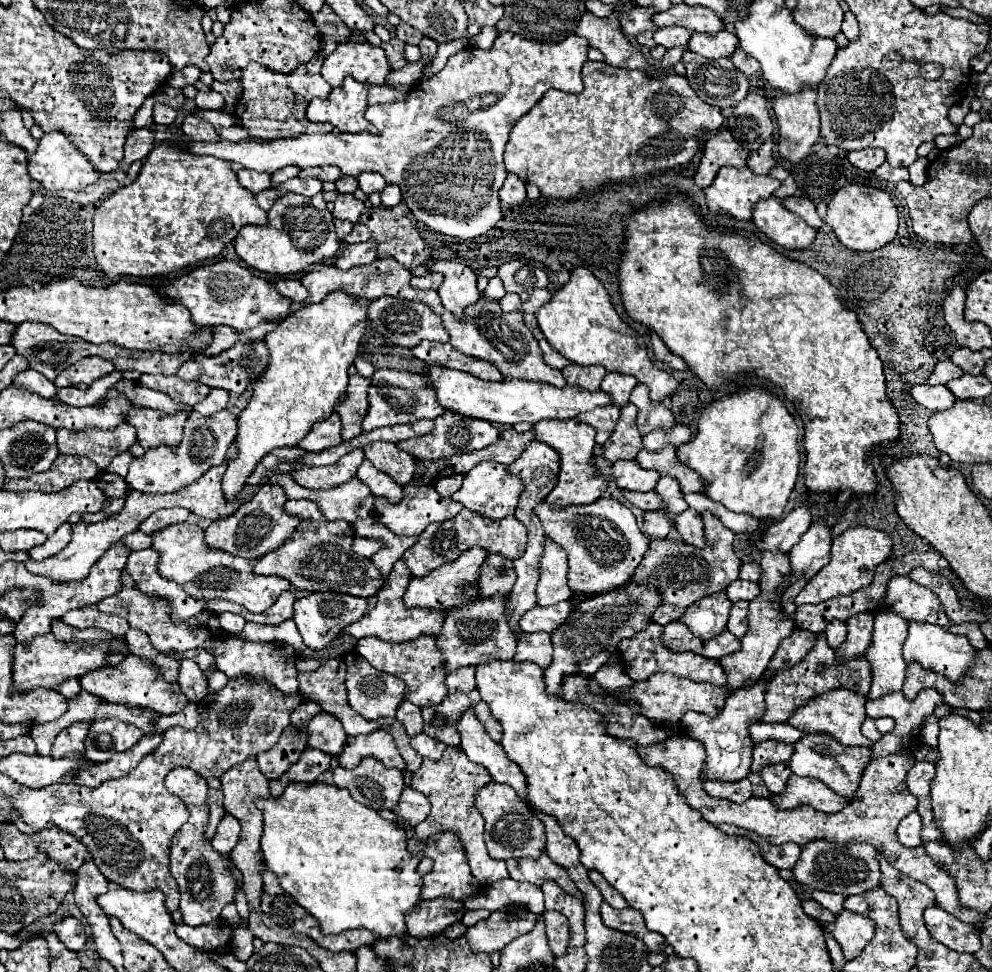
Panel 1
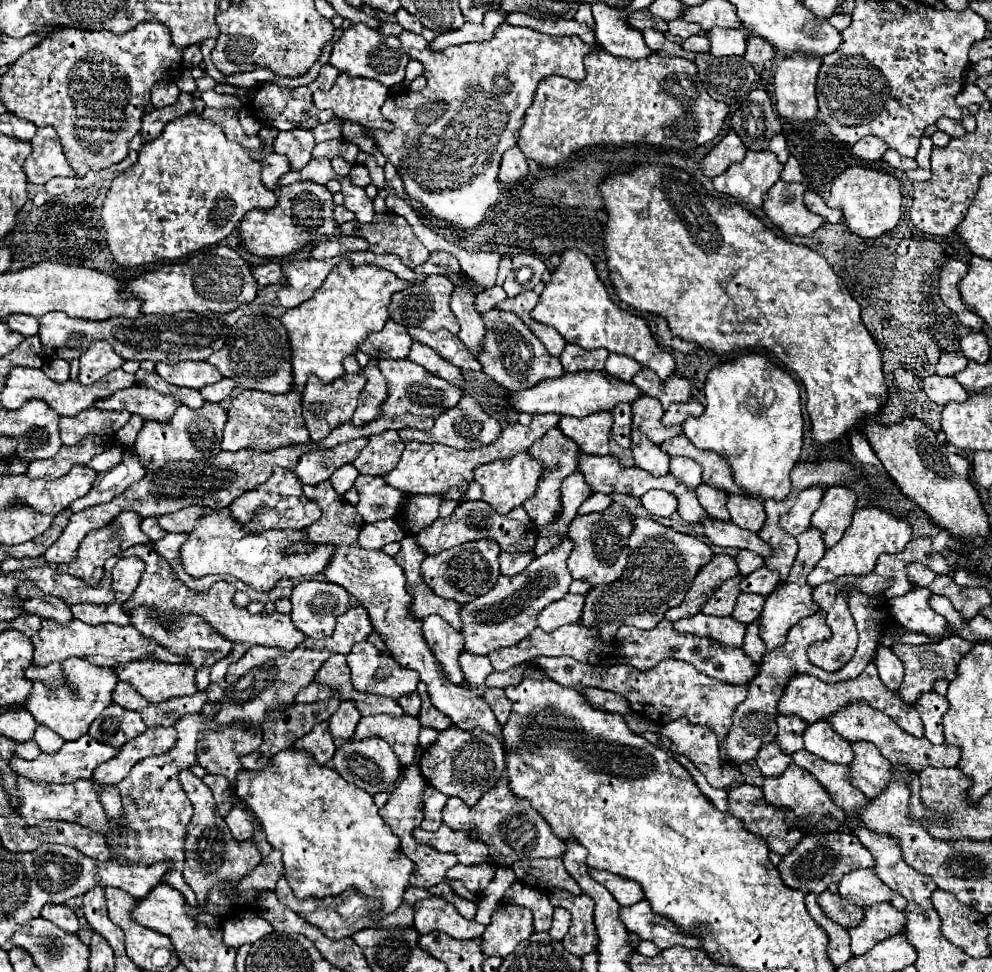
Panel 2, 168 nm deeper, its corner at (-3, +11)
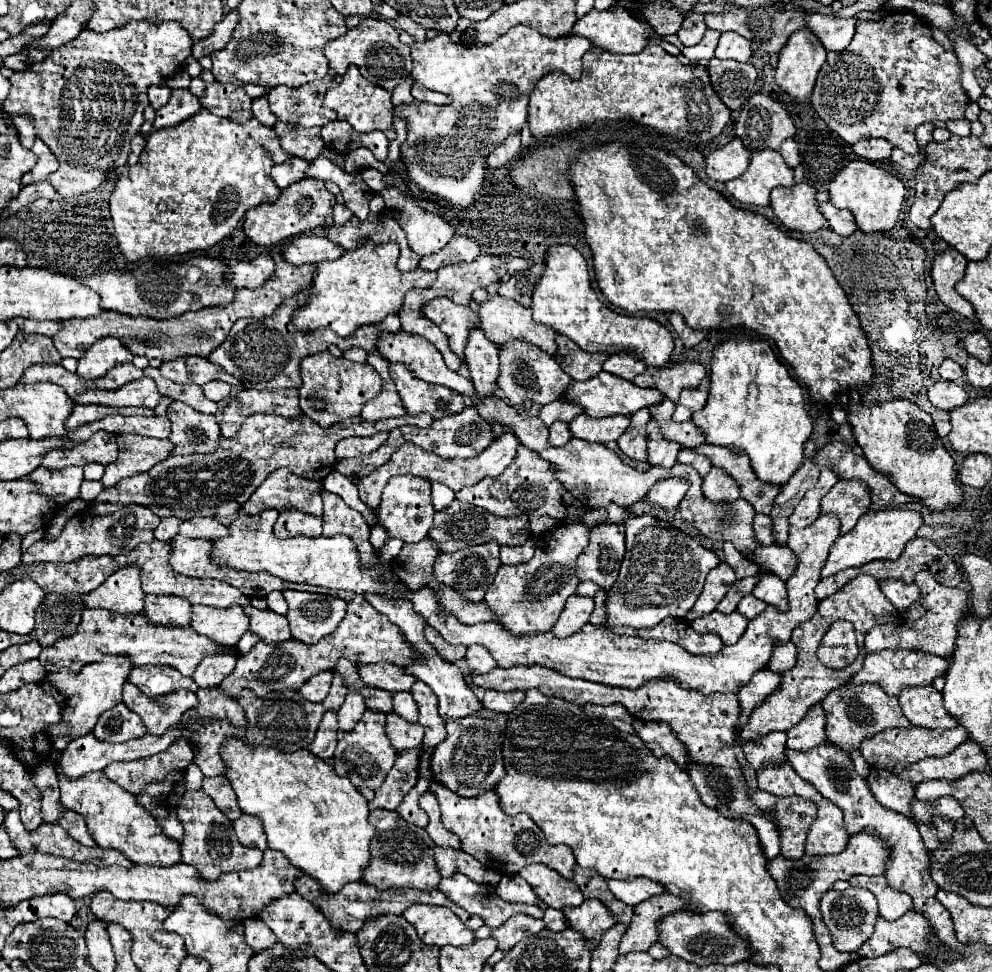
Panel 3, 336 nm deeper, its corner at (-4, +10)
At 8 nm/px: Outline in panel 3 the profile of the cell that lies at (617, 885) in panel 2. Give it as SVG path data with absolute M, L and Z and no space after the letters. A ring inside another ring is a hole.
M631 878L631 880L609 880L609 890L613 896L629 906L637 906L651 896L663 894L665 888L649 878Z

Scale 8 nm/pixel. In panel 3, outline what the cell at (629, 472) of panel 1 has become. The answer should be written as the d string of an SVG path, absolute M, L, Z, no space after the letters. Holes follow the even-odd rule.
M655 420L649 422L647 426L647 452L649 452L649 464L651 466L663 466L671 468L677 462L677 452L681 446L677 442L665 440L663 434L659 432L659 426Z

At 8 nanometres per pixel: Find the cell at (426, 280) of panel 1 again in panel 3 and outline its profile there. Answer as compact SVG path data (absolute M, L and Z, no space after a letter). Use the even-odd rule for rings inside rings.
M453 236L439 252L435 252L431 256L423 256L419 260L419 266L423 270L439 270L449 264L475 260L479 254L481 254L481 250L479 250L479 242L475 238Z

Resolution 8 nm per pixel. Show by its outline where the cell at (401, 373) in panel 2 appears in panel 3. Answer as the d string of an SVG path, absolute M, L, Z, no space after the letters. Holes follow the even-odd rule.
M391 364L391 378L409 414L427 412L433 418L443 418L465 410L465 400L459 392L447 386L429 386L419 378L413 378L405 366Z

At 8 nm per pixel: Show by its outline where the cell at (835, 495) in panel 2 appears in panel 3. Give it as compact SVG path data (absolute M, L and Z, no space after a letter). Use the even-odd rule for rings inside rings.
M839 480L821 500L821 512L833 512L841 520L841 534L849 532L869 510L869 488L861 480Z

